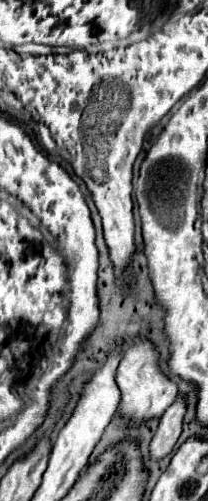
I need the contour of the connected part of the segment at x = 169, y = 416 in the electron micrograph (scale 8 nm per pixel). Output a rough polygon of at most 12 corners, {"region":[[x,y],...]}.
{"region":[[187,399],[163,413],[151,441],[151,457],[171,453],[181,435]]}

